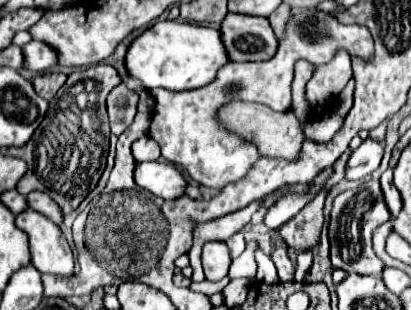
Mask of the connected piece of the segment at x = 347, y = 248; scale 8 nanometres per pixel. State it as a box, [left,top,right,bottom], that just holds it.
[329,180,391,276]

